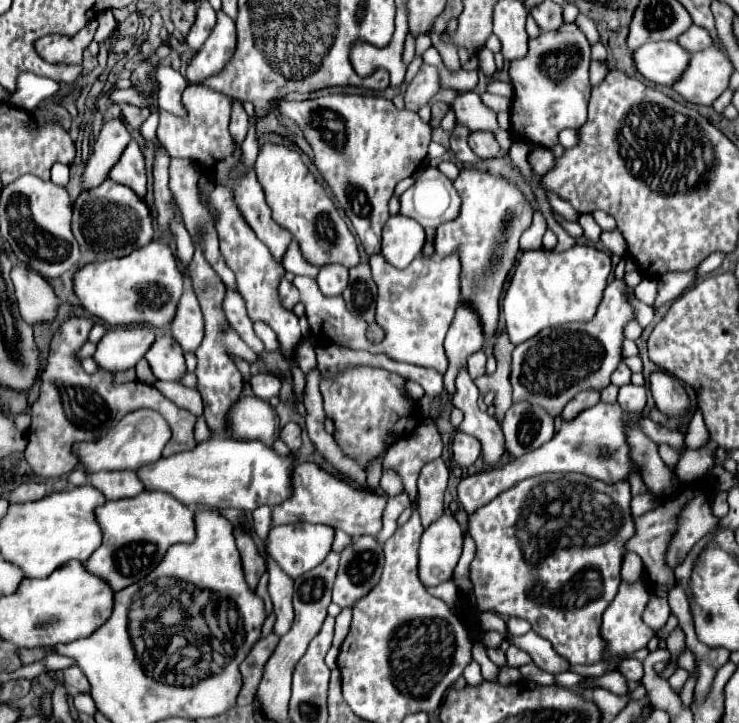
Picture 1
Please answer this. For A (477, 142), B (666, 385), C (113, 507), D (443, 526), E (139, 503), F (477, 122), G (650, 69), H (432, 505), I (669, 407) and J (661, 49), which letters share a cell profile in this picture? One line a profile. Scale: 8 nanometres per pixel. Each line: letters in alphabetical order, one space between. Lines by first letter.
A
B I
C E
D
F
G J
H

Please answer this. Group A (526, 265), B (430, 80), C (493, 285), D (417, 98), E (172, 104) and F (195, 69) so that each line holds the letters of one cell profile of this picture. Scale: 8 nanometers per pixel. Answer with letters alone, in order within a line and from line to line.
A
B D
C
E
F

